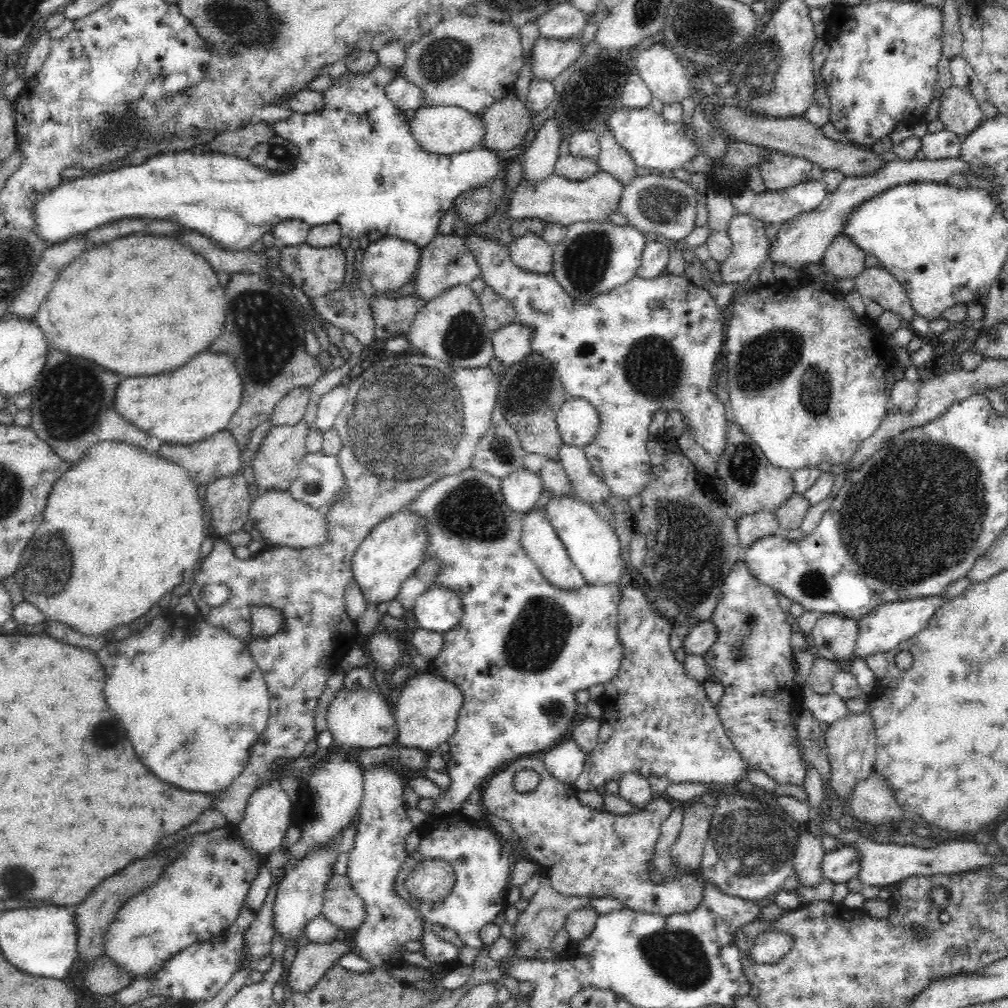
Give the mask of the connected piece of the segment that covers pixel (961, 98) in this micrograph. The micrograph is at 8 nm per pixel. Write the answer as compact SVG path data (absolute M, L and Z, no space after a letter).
M951 85L939 94L936 102L936 116L944 123L944 128L961 139L984 120L980 104L959 86Z

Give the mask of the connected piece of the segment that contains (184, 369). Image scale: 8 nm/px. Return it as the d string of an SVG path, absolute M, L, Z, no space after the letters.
M200 354L168 374L120 380L116 387L114 410L126 422L149 436L159 438L162 443L194 444L225 430L234 411L238 408L242 389L240 375L229 356Z

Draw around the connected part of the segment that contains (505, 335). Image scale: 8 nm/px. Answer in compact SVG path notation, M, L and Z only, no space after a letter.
M517 323L500 327L492 333L493 358L505 368L526 358L530 350L531 330Z

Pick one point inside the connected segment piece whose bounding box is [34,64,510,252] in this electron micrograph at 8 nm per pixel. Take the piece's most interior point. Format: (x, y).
(358, 166)

